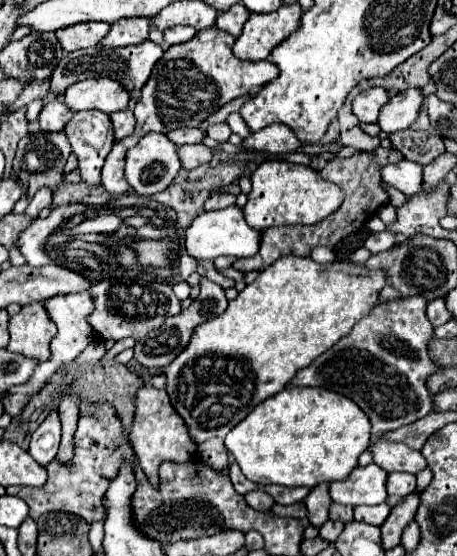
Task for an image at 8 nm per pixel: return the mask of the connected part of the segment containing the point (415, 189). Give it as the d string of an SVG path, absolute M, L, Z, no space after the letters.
M398 161L398 163L390 163L382 169L382 179L402 191L406 197L412 195L420 195L424 191L424 181L422 181L422 165L414 163L414 161Z

